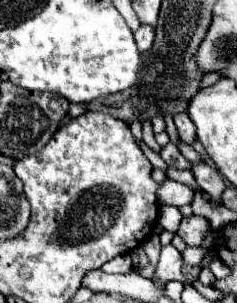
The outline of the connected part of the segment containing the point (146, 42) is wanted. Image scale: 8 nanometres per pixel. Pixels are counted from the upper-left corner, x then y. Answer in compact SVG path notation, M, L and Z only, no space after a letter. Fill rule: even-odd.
M140 26L140 30L134 32L134 38L136 38L136 44L138 44L140 52L150 50L152 48L152 38L154 38L154 26Z

